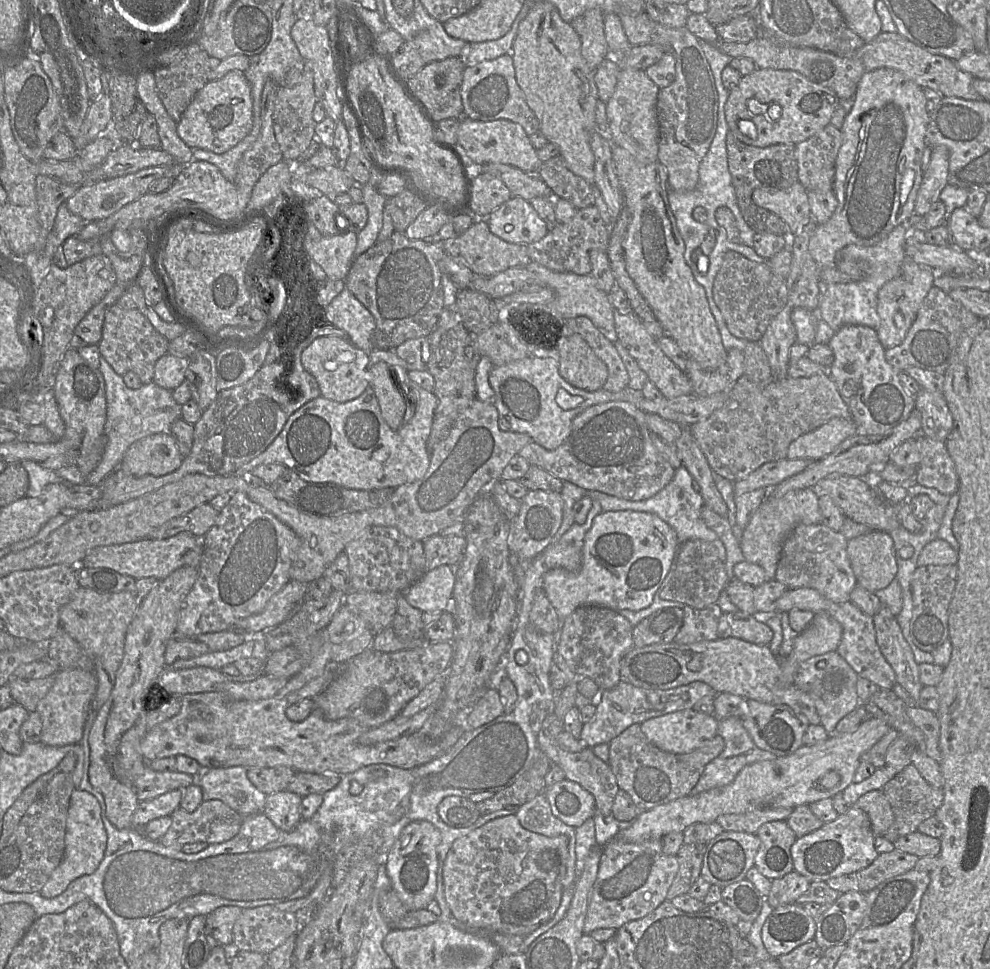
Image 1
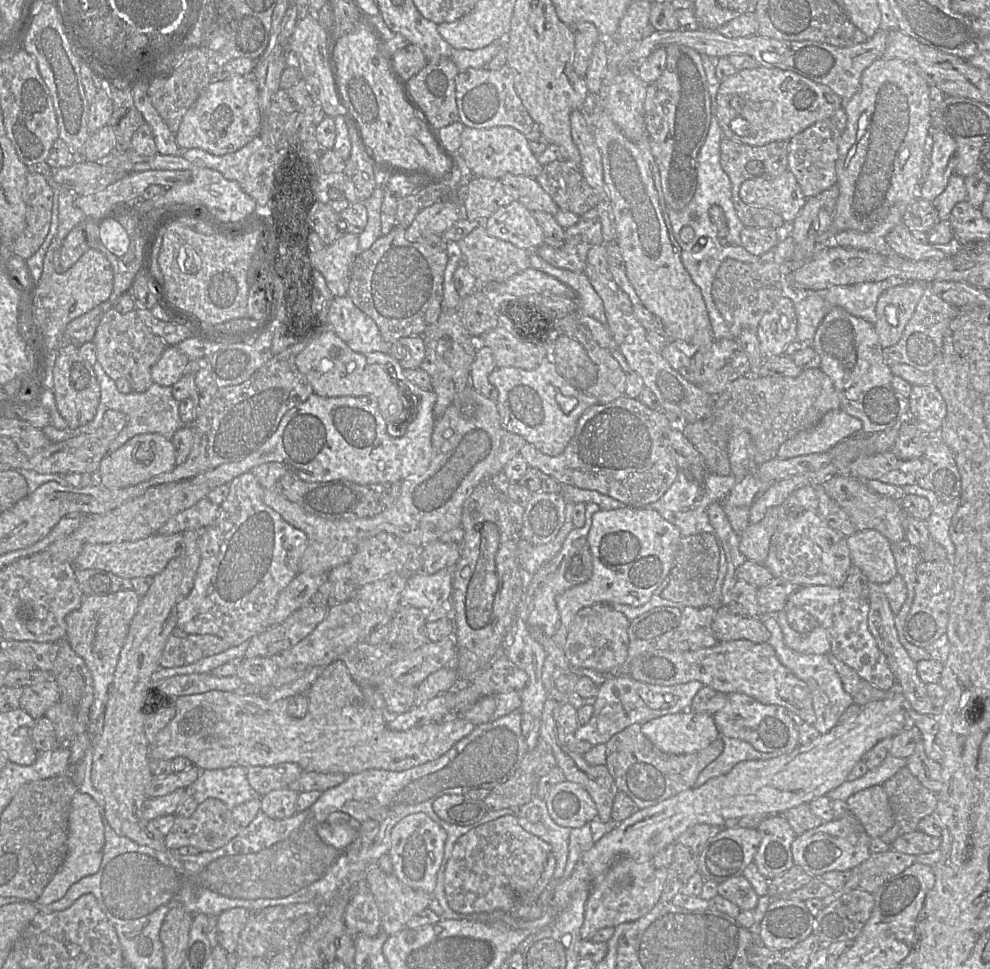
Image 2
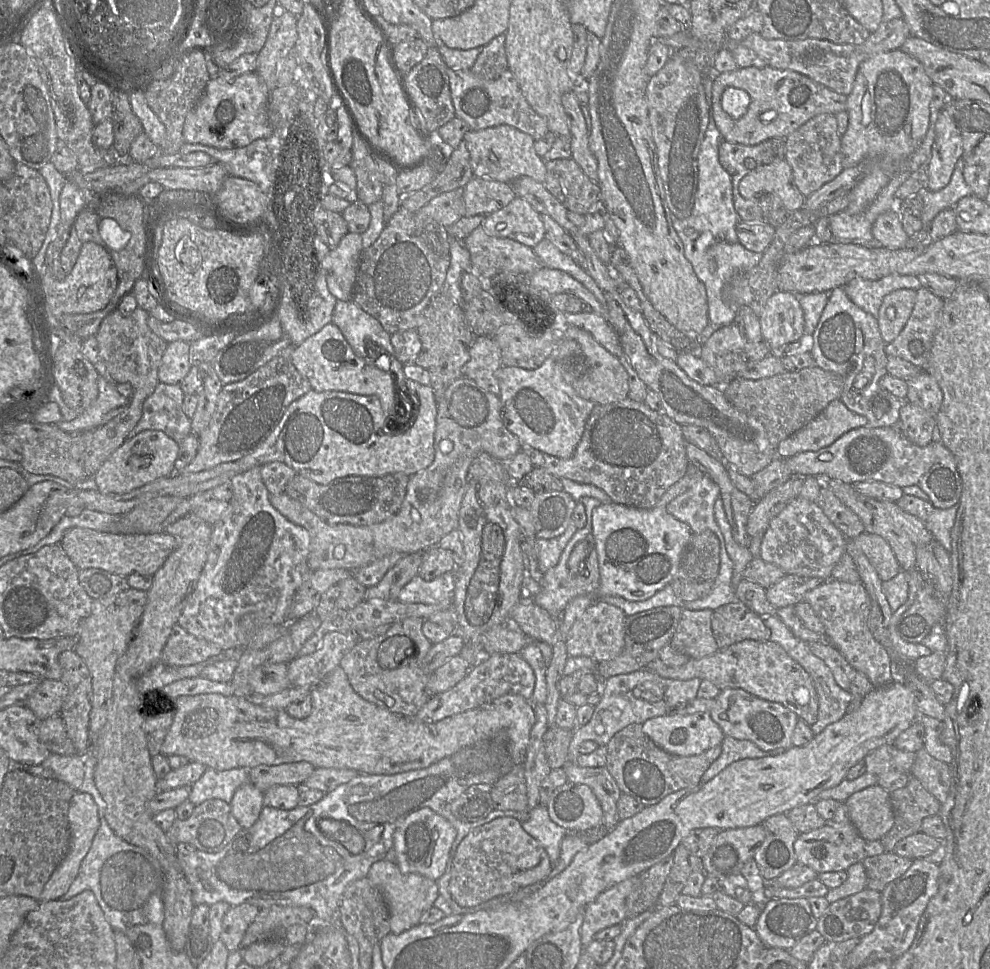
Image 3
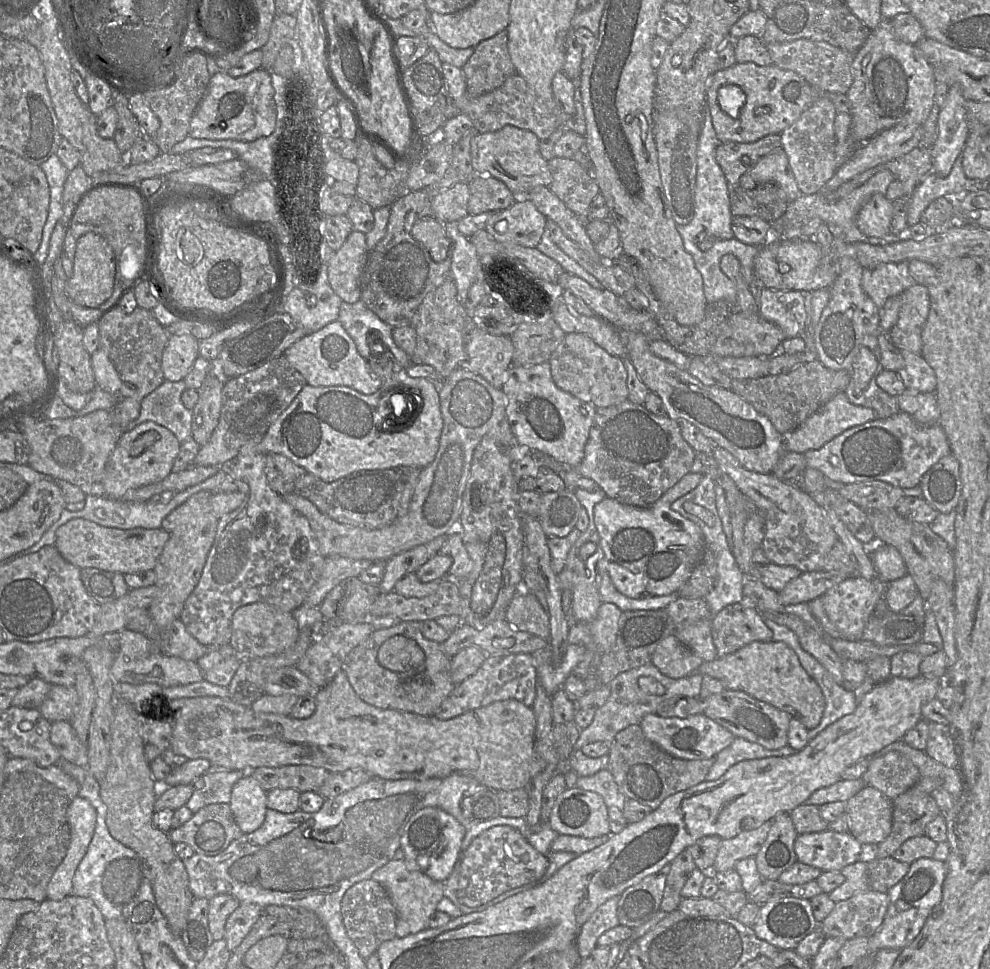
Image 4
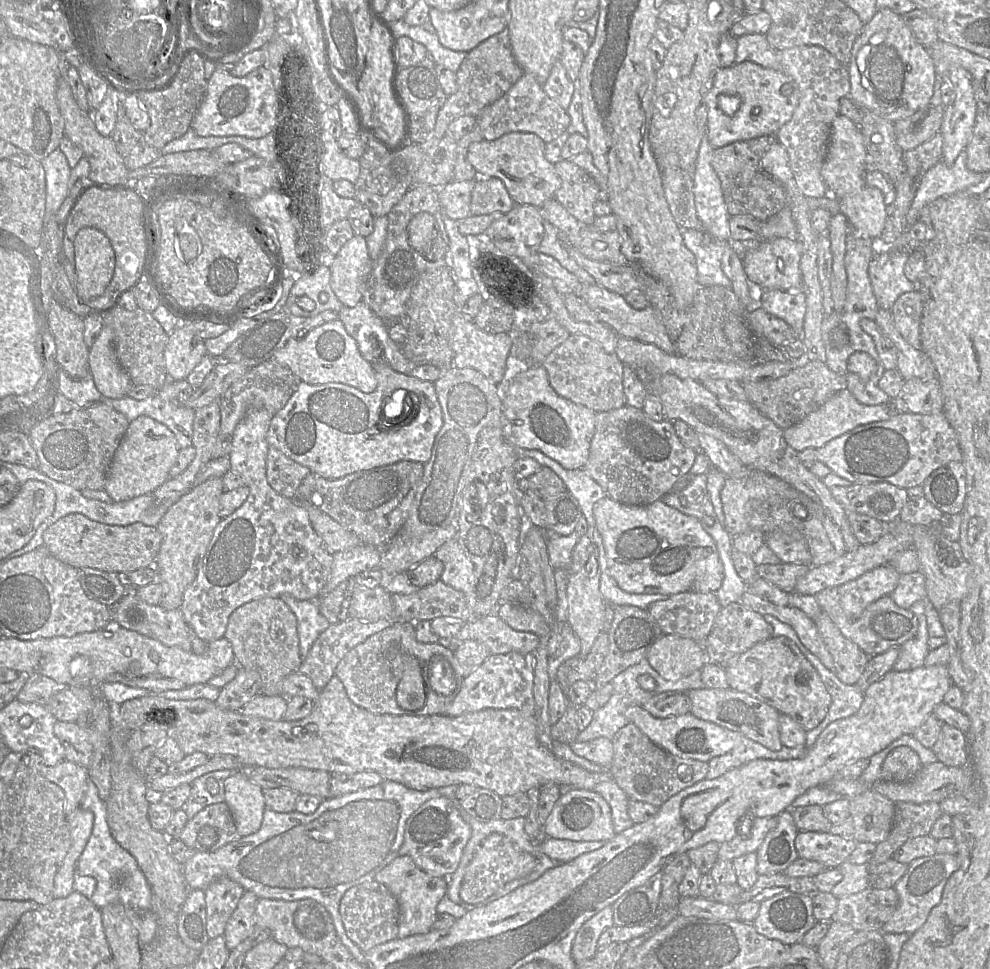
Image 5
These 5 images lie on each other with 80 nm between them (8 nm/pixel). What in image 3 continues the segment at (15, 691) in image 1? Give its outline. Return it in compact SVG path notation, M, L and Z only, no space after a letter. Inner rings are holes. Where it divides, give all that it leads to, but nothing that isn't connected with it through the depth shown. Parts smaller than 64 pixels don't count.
M42 680L27 700L26 707L42 721L59 715L68 694L68 689L60 680Z

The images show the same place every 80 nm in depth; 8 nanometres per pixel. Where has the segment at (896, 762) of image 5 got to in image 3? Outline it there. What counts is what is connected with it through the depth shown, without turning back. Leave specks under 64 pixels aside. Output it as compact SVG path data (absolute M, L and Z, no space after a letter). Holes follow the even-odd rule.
M885 744L870 752L865 758L866 773L877 777L877 785L888 793L904 787L911 774L895 768L890 755L890 745Z

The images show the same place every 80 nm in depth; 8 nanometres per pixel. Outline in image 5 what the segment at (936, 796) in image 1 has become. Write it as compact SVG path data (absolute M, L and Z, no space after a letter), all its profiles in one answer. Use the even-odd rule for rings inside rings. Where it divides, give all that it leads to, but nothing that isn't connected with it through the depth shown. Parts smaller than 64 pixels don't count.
M899 801L894 807L891 831L885 840L876 844L869 864L883 863L892 858L894 852L910 838L930 835L934 822L943 813L935 801L921 804Z

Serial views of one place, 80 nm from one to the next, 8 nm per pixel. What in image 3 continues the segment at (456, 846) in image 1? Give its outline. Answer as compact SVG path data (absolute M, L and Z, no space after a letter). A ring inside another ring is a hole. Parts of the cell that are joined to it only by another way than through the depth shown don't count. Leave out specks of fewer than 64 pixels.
M510 817L498 818L470 831L461 841L453 858L449 890L460 906L472 907L543 881L551 871L552 864L547 852L536 839L523 830L521 823Z

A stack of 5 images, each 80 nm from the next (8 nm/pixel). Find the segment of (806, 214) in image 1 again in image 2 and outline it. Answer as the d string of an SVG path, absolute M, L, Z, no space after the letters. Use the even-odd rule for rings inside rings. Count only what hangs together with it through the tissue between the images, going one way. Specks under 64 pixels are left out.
M790 170L775 177L744 181L740 187L740 198L751 206L774 210L785 223L794 222L807 199Z

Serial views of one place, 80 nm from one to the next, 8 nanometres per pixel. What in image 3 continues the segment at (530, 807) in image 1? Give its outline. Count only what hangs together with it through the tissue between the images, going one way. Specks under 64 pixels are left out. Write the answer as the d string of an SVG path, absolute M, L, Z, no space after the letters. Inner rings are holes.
M540 804L528 810L527 819L521 823L521 826L543 846L553 869L560 857L562 840L570 832L555 824L548 815L547 807Z

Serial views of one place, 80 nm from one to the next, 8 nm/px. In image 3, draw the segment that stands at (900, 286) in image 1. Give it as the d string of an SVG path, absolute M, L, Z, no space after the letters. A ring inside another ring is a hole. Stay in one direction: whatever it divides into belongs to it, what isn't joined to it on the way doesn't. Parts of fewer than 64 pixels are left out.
M898 289L886 295L878 313L878 328L885 344L889 344L906 325L915 304L916 291Z

